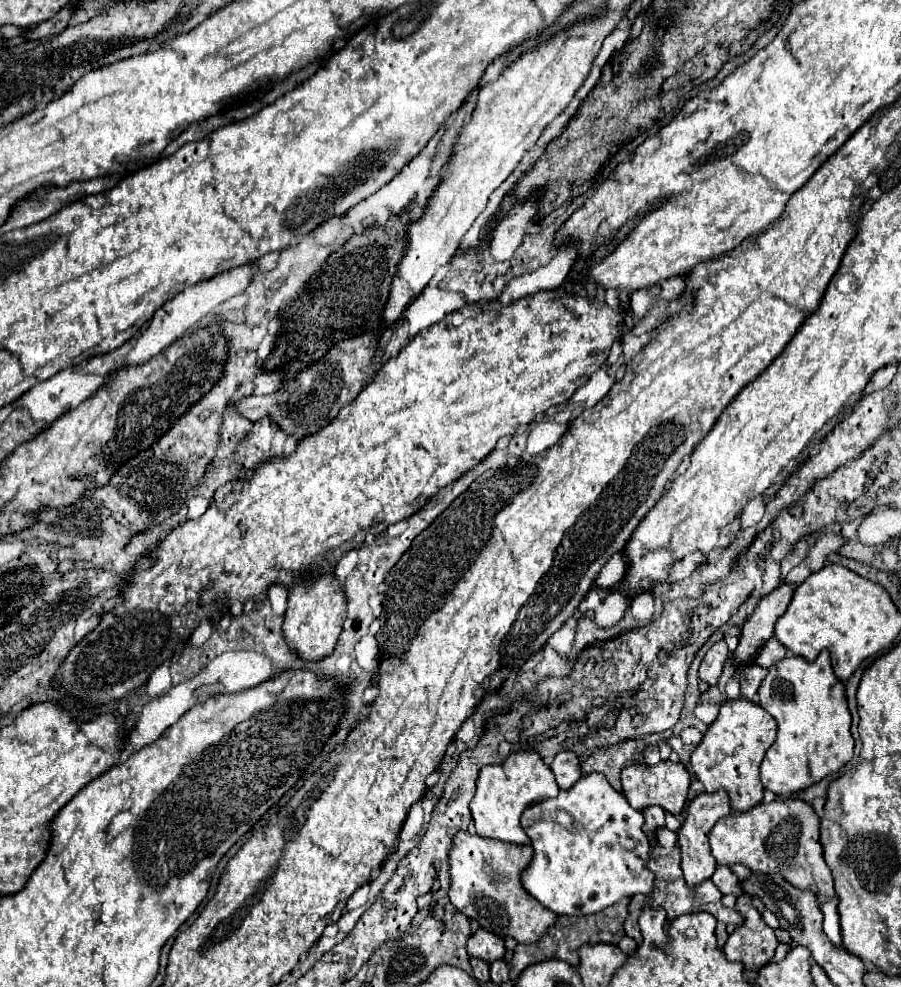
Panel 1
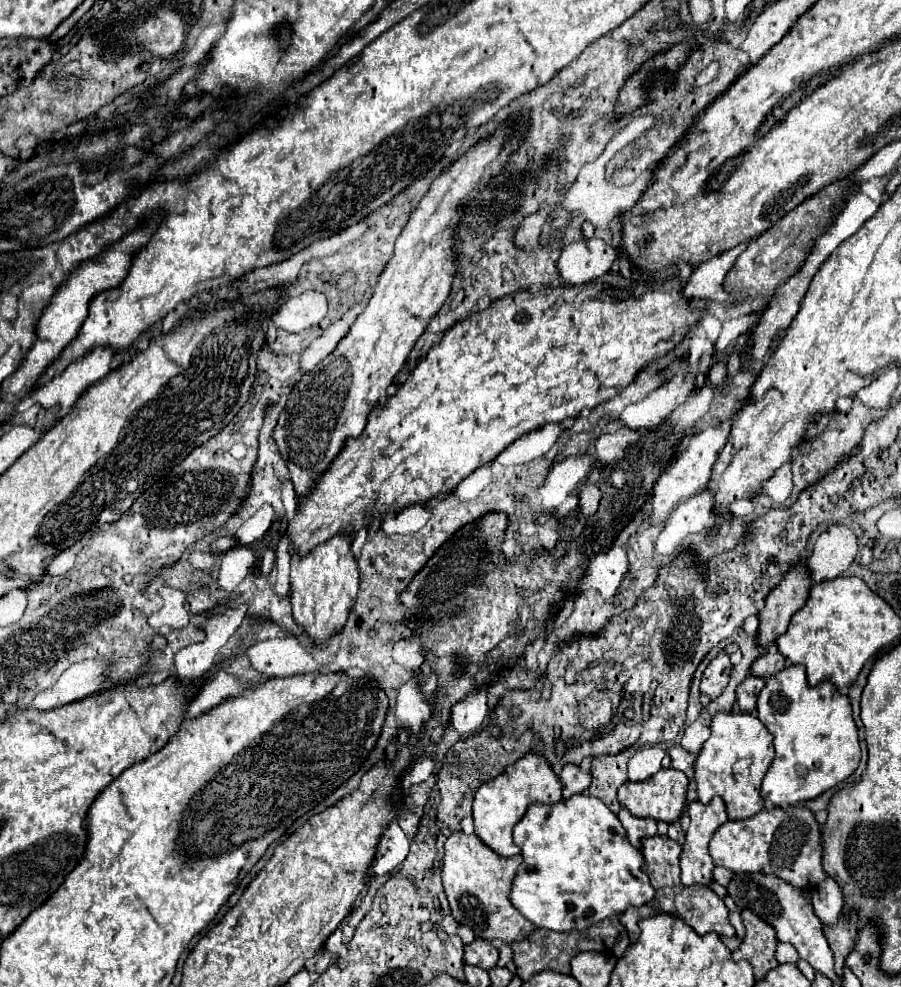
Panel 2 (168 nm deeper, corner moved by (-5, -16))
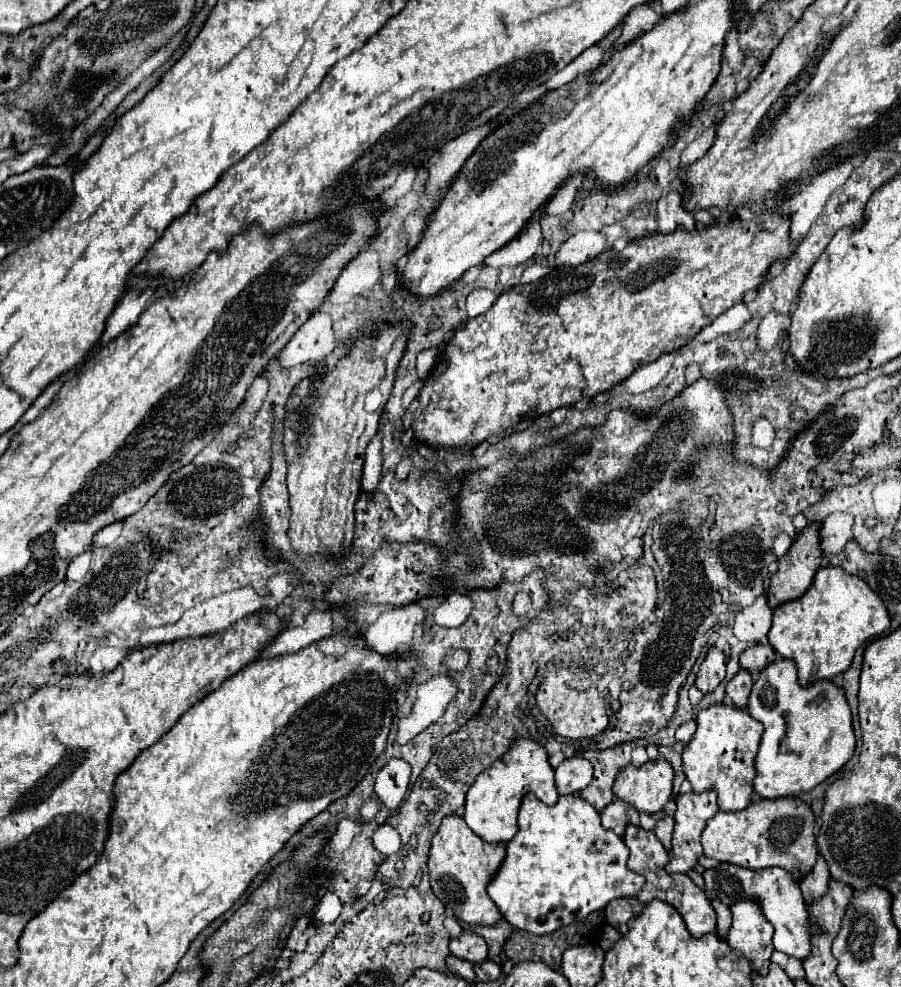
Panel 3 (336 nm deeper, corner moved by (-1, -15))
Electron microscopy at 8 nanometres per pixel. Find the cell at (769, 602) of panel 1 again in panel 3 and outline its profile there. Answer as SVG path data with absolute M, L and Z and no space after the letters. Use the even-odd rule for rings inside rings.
M810 523L796 535L788 553L778 559L778 571L772 575L770 587L768 587L768 593L766 593L770 607L778 607L786 601L798 599L810 587L810 583L814 579L814 573L822 565L822 559L824 559L824 553L820 551L820 525Z

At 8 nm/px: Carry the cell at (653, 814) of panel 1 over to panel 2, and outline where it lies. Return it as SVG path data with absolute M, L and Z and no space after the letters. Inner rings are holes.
M626 808L620 810L618 818L620 818L622 826L624 826L626 832L628 832L628 840L630 840L638 850L642 848L642 840L644 840L644 838L658 834L656 820L652 820L652 818L636 818L636 816L632 816Z

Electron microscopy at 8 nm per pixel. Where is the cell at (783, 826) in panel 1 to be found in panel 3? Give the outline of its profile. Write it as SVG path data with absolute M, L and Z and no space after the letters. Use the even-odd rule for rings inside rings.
M782 797L774 801L760 799L738 813L718 811L712 819L708 819L702 831L704 855L748 869L782 867L802 881L812 871L818 857L816 839L812 833L814 823L816 819L810 805L798 797Z

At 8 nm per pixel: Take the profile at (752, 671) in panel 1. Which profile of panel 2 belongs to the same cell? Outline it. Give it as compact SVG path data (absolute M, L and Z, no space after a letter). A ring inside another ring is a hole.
M748 676L738 688L736 688L736 698L738 706L742 712L754 712L756 710L756 698L760 690L764 688L764 680L756 676Z

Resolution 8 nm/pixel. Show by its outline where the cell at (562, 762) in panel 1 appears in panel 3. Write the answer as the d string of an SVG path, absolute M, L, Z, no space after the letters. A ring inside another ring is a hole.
M582 757L564 759L556 767L556 785L560 795L568 795L568 793L576 795L584 787L588 787L590 781L592 781L592 765Z

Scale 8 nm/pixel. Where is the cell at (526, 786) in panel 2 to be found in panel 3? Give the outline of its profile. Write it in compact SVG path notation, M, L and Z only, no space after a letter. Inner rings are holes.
M518 737L512 741L512 747L488 769L484 769L468 789L464 803L464 821L484 841L508 843L508 839L512 839L518 831L518 807L526 793L534 793L546 805L554 805L560 797L554 781L554 769L548 763L546 749L532 739Z

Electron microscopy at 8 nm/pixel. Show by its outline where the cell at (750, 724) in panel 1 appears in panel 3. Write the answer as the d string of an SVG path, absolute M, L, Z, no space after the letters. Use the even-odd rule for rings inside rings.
M724 703L702 709L696 717L696 731L682 751L682 769L696 793L716 791L720 811L740 811L750 805L752 781L756 775L754 757L764 733L764 727L750 717L748 711Z

